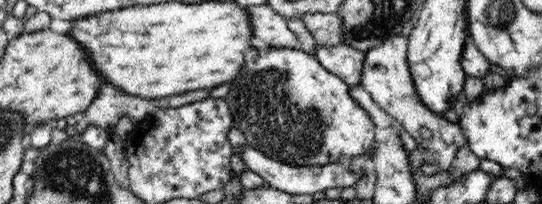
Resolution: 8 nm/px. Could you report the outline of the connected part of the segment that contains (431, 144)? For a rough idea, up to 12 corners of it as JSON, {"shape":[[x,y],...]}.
{"shape":[[408,38],[364,54],[361,86],[448,169],[466,136],[414,87]]}

